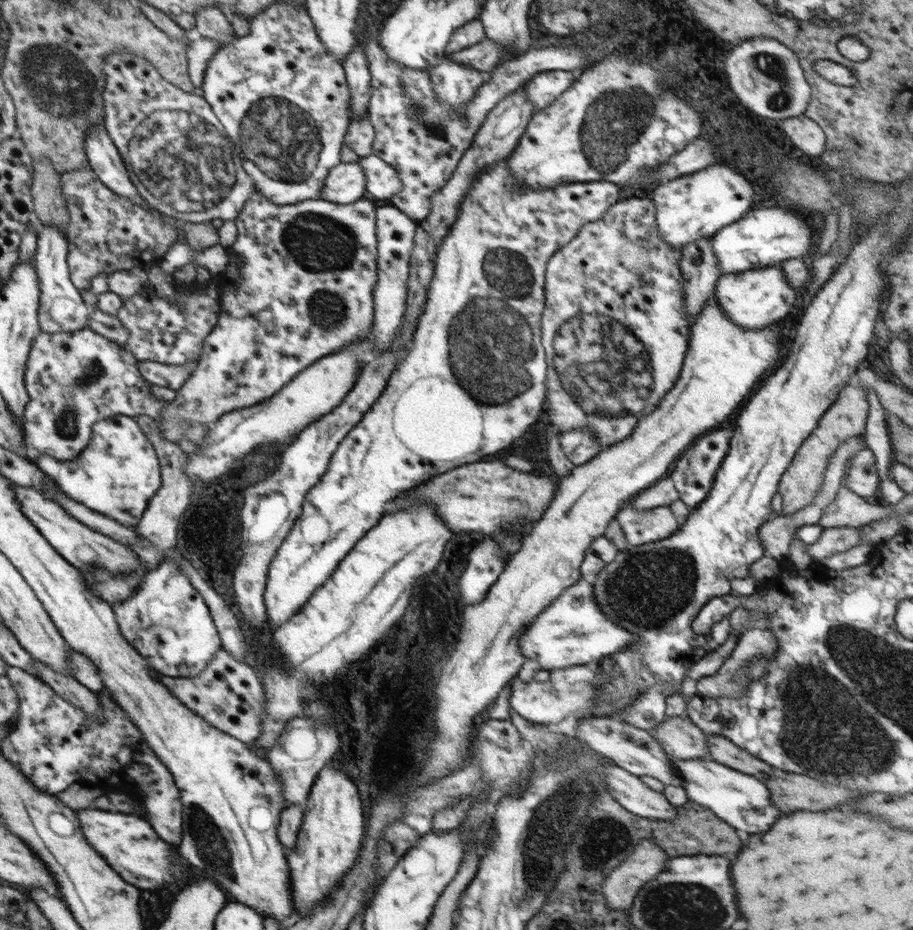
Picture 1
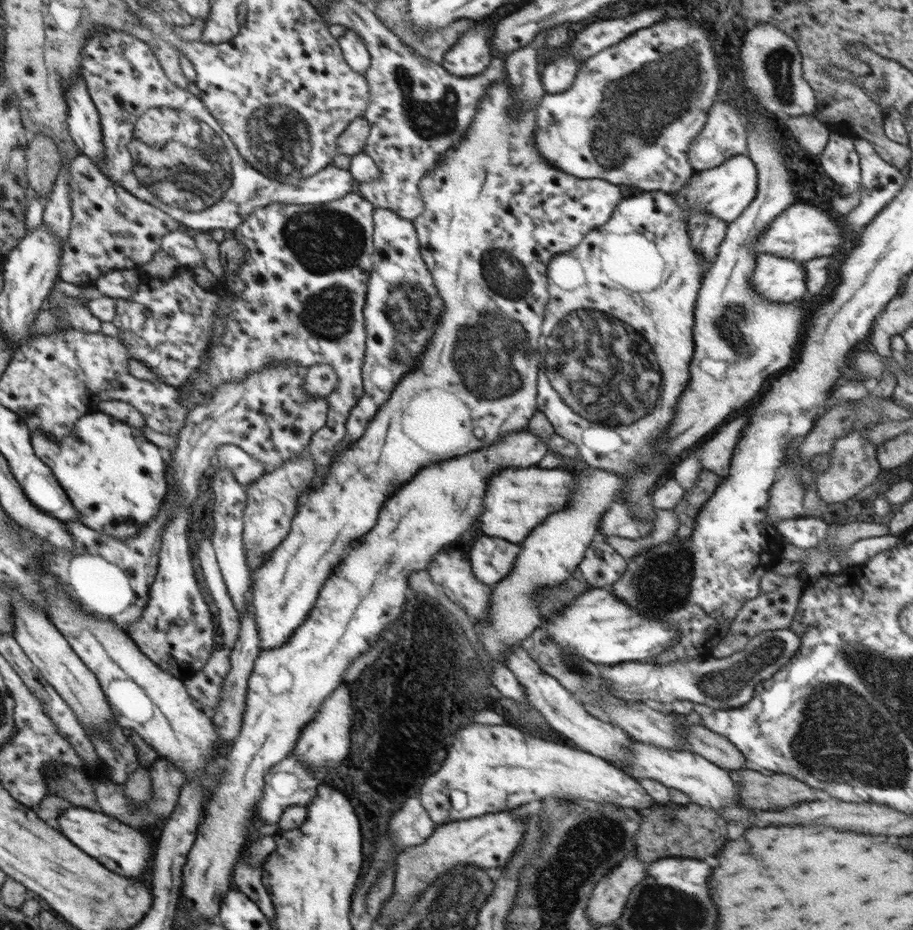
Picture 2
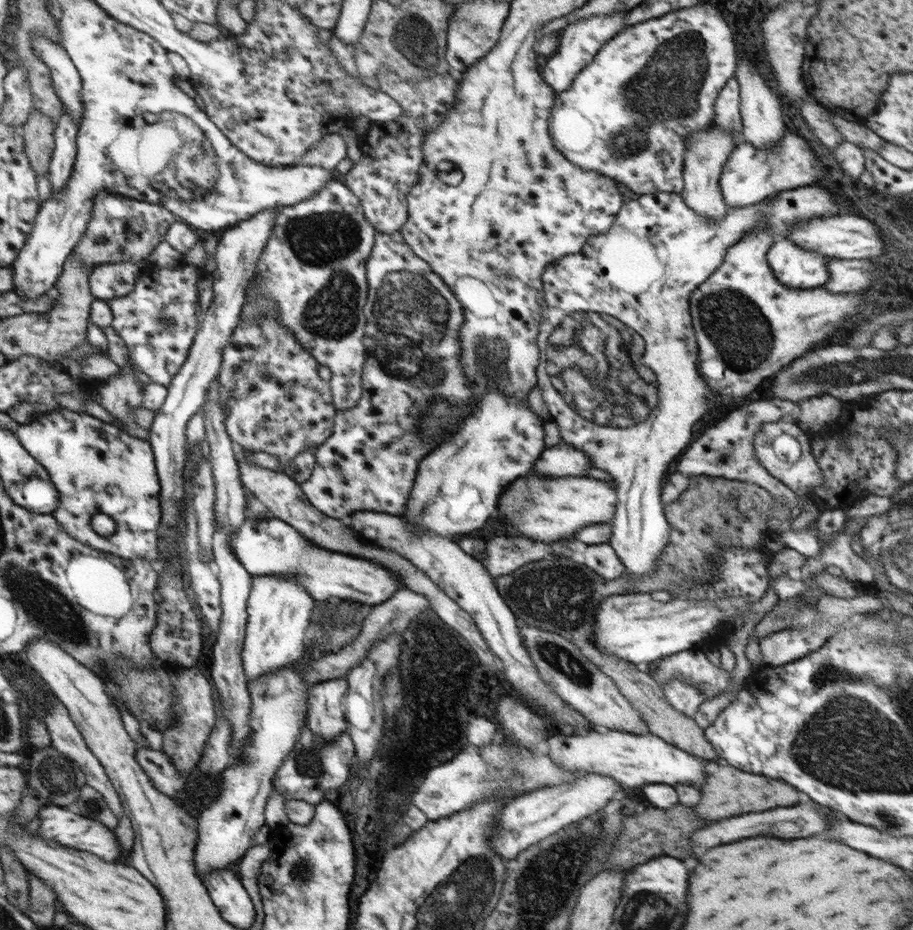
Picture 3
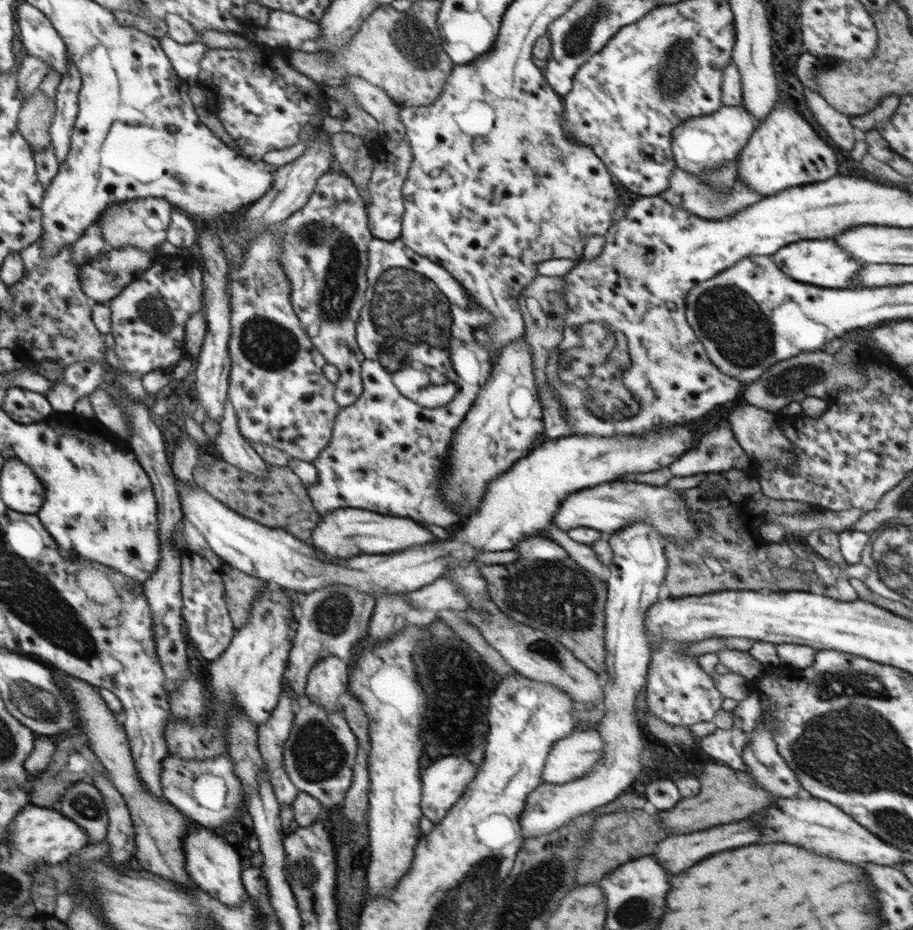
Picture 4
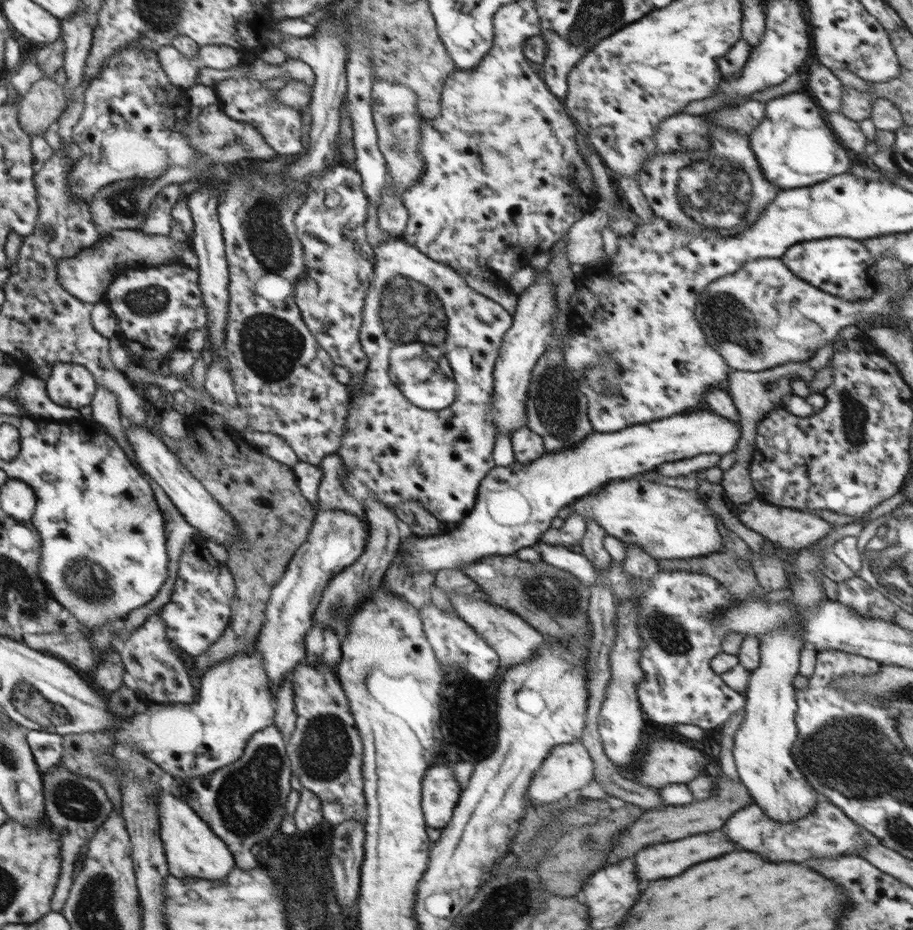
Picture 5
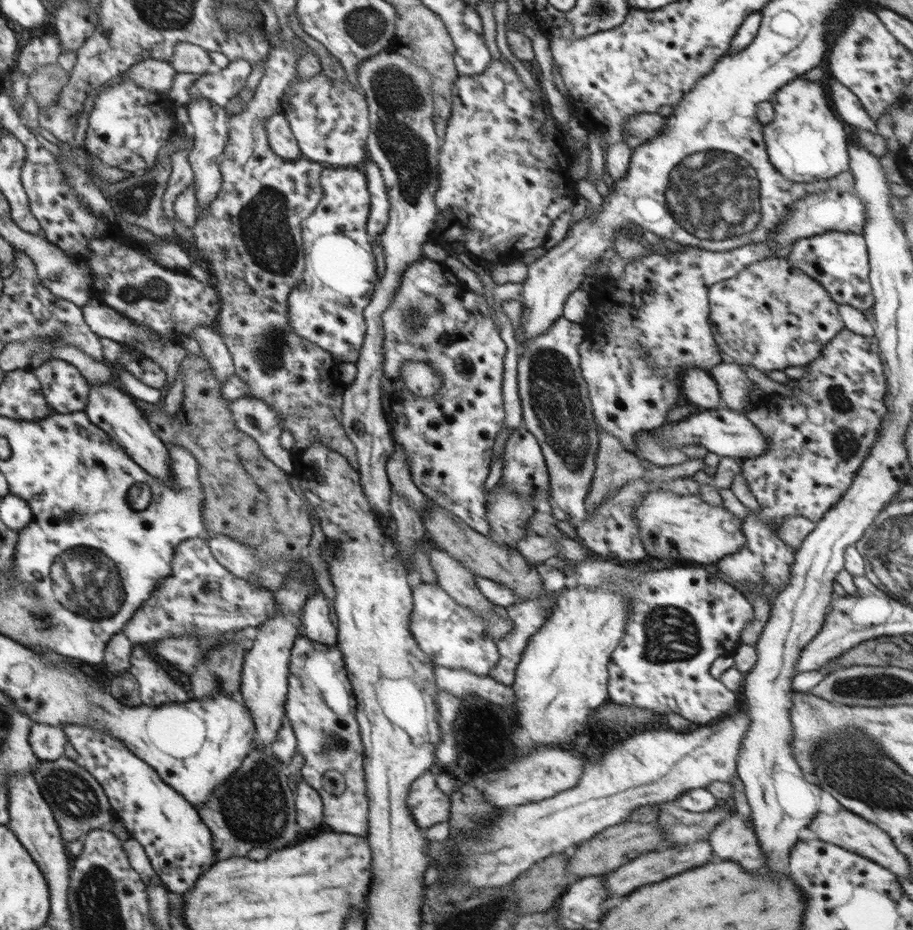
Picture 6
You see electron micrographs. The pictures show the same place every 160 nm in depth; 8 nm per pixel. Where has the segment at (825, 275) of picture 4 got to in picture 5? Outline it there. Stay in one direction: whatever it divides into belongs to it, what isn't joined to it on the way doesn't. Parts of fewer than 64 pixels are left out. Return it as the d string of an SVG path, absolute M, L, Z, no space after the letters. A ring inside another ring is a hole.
M832 236L796 243L785 251L781 261L798 278L830 295L839 296L840 299L862 302L879 291L875 279L876 260L872 258L861 240Z

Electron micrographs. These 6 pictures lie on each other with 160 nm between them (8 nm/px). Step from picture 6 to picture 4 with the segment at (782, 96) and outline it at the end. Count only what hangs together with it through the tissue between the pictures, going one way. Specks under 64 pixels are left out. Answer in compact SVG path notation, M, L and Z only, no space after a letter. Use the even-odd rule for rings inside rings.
M777 102L772 112L762 121L758 122L755 132L748 139L748 143L739 153L738 180L746 184L750 190L764 197L776 194L786 188L814 184L829 180L838 172L838 160L834 150L824 142L816 133L811 123L806 120L796 109L788 108L782 102Z

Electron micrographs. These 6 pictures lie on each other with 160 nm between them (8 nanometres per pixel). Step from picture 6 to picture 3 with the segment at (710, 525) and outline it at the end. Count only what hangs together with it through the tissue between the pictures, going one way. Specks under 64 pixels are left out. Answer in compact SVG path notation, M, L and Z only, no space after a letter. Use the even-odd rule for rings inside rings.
M518 477L501 494L497 510L503 516L506 533L513 536L552 543L559 538L574 535L588 525L612 522L617 507L615 488L600 479L590 477Z

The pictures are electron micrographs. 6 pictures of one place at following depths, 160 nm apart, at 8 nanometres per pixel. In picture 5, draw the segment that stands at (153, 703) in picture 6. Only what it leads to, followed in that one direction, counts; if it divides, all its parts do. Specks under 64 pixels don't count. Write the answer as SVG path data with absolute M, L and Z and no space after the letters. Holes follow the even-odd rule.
M158 612L150 614L150 618L128 636L119 652L125 670L134 677L138 685L137 691L141 698L150 703L162 704L194 702L194 688L190 676L176 650L172 648L172 642L166 637L166 626L162 624Z

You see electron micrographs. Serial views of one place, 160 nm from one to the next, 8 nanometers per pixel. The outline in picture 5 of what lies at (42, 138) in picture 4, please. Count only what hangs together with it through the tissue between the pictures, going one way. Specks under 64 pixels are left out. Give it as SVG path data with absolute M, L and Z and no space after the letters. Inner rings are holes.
M51 78L36 81L22 96L20 104L20 124L30 136L43 135L59 120L67 106L63 85Z

